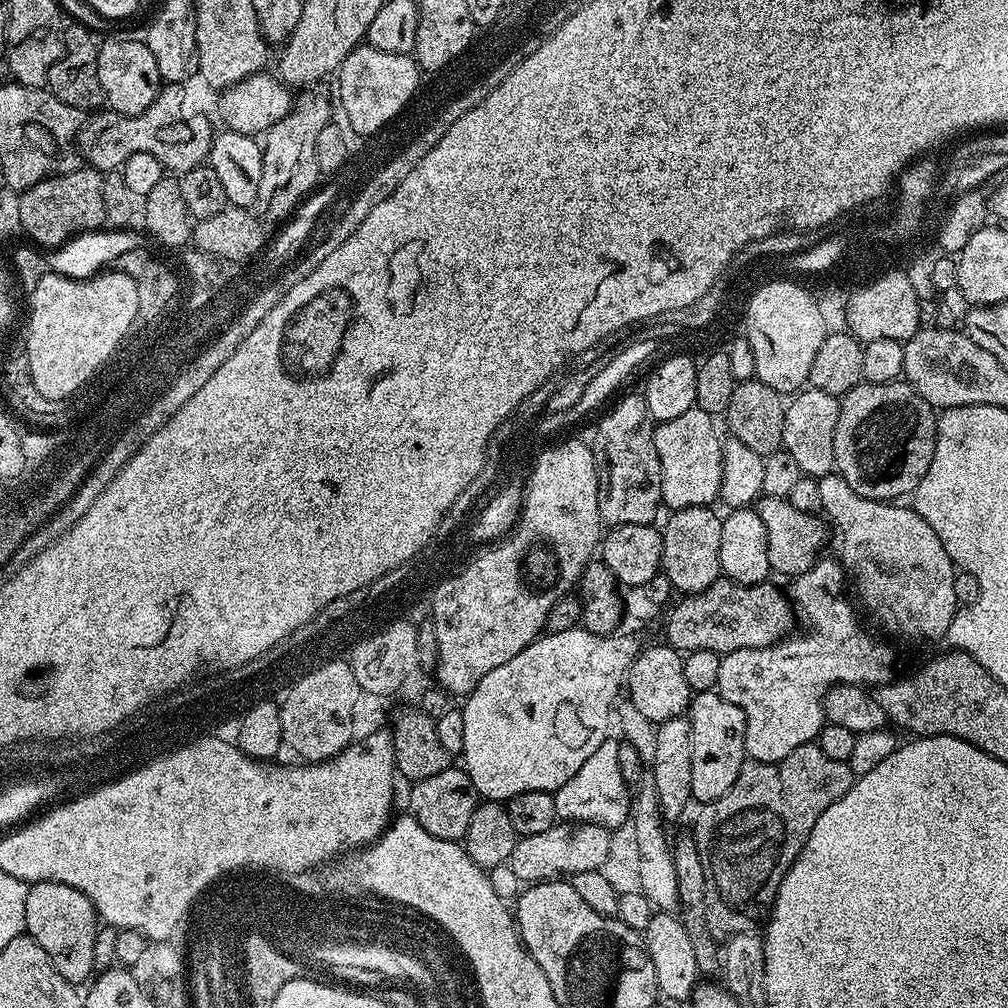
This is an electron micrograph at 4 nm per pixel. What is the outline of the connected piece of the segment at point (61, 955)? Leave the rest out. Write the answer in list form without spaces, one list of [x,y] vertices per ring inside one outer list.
[[[38,880],[28,884],[27,935],[32,936],[34,942],[42,946],[42,950],[46,950],[54,970],[58,970],[62,978],[77,986],[83,985],[83,980],[87,981],[93,975],[94,938],[97,927],[96,908],[90,902],[90,898],[82,894],[82,890],[53,880]]]

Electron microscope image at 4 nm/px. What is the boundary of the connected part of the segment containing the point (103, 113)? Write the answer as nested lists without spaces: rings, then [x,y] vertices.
[[[169,84],[161,87],[158,98],[142,110],[137,116],[123,116],[111,110],[100,110],[89,115],[80,128],[78,137],[78,152],[81,157],[85,156],[87,163],[101,173],[114,172],[123,169],[126,158],[130,154],[154,154],[158,162],[162,162],[165,170],[172,174],[183,174],[194,170],[194,166],[205,163],[208,159],[208,152],[212,148],[214,128],[208,125],[208,120],[198,113],[188,110],[188,104],[184,101],[185,89],[179,84]]]

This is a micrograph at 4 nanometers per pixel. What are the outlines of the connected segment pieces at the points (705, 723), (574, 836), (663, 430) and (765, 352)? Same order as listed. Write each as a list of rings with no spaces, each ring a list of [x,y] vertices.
[[[697,692],[693,695],[686,713],[690,722],[690,790],[692,800],[703,806],[722,798],[746,759],[746,718],[734,702],[726,702],[719,692]]]
[[[558,822],[550,830],[540,834],[519,837],[511,851],[508,870],[524,884],[561,876],[573,876],[582,872],[599,871],[610,848],[611,831],[603,826],[586,823]]]
[[[691,408],[678,418],[659,421],[652,437],[658,462],[662,466],[662,504],[665,509],[702,508],[720,500],[722,486],[722,436],[716,433],[717,421],[706,410]]]
[[[773,284],[752,301],[746,339],[754,350],[755,379],[781,394],[795,394],[808,384],[810,366],[822,346],[821,319],[812,300],[799,288]]]

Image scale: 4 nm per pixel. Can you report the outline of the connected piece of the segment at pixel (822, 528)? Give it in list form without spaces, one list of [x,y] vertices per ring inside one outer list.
[[[761,495],[754,507],[758,518],[762,518],[762,526],[766,526],[769,569],[775,575],[777,572],[780,576],[788,576],[787,578],[795,578],[810,570],[823,553],[820,551],[828,540],[829,525],[817,514],[805,514],[803,510],[790,506],[788,499],[782,496]]]

